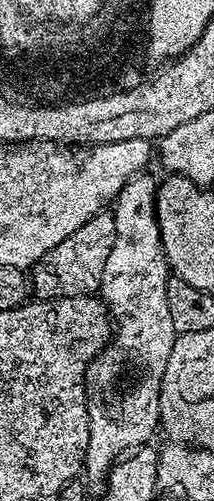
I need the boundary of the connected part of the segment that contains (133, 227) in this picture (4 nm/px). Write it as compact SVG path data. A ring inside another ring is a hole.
M136 174L119 191L113 201L115 241L109 258L105 258L105 274L101 299L107 306L113 321L113 339L90 364L87 365L87 409L89 410L89 450L85 476L92 485L102 485L111 469L120 460L150 445L151 435L160 431L159 399L161 384L165 378L165 366L169 366L169 354L173 354L173 342L177 335L173 326L173 314L169 314L167 278L169 265L159 233L159 218L155 214L157 180L148 174Z

